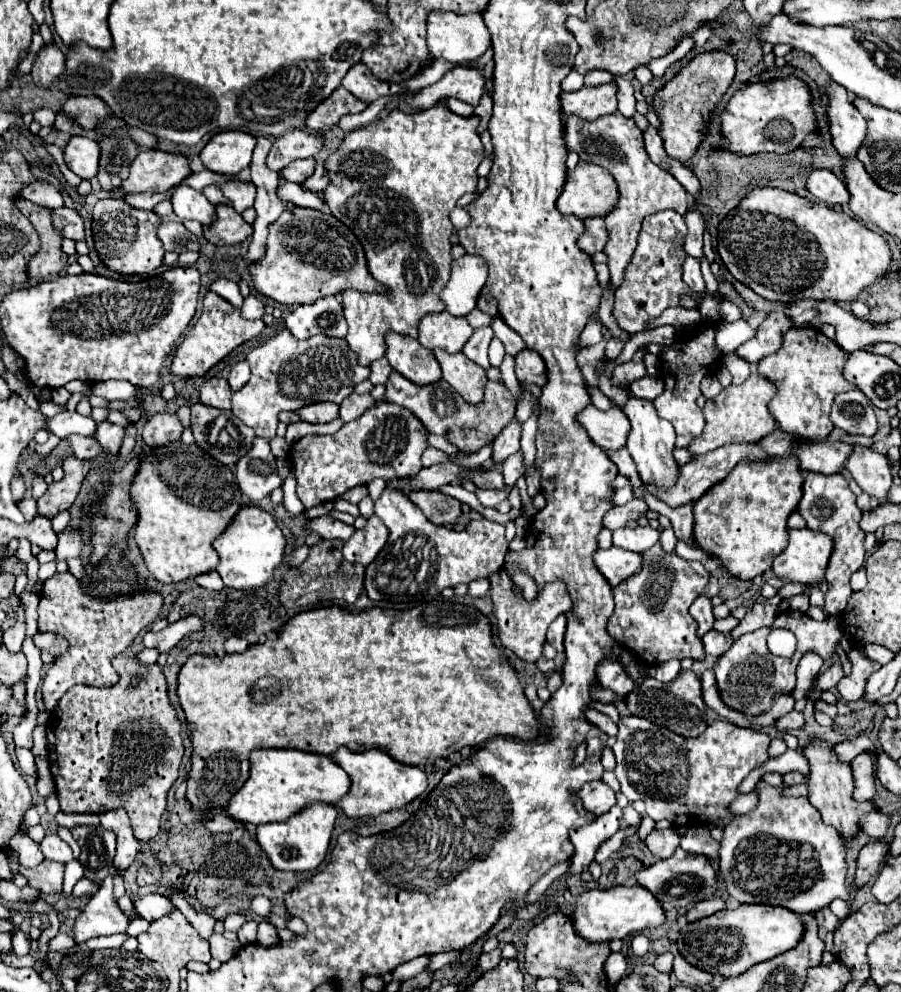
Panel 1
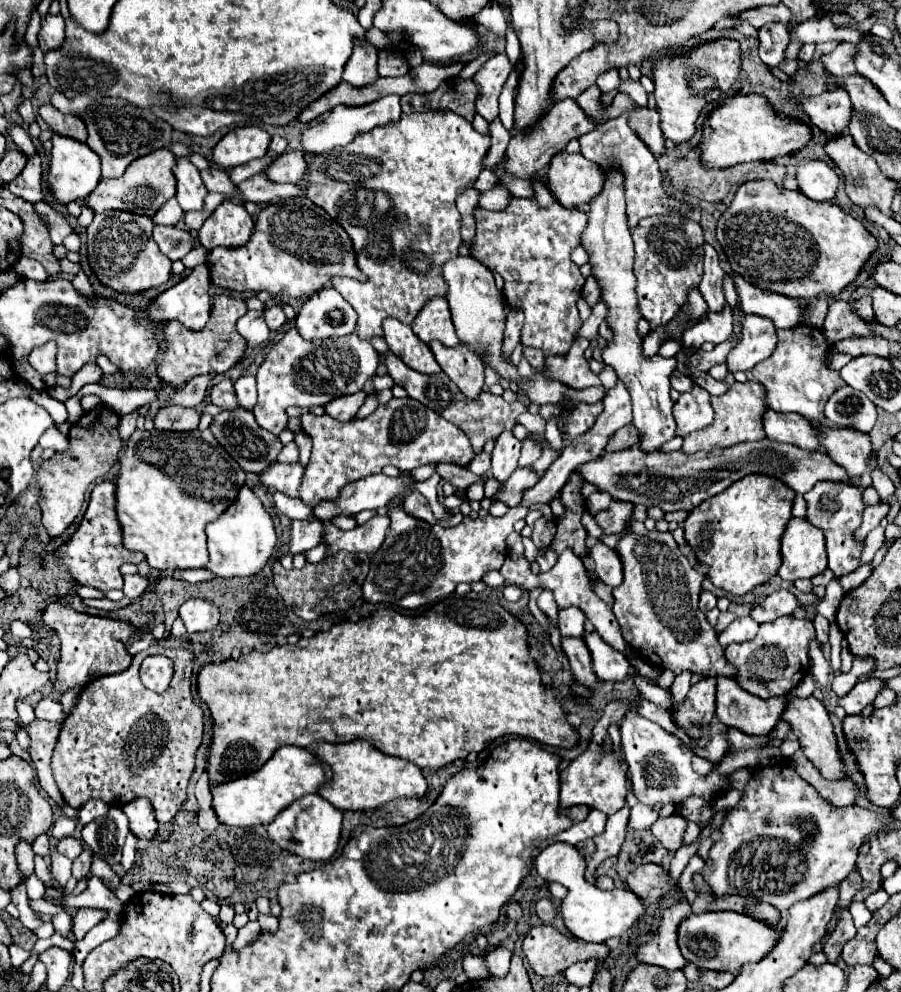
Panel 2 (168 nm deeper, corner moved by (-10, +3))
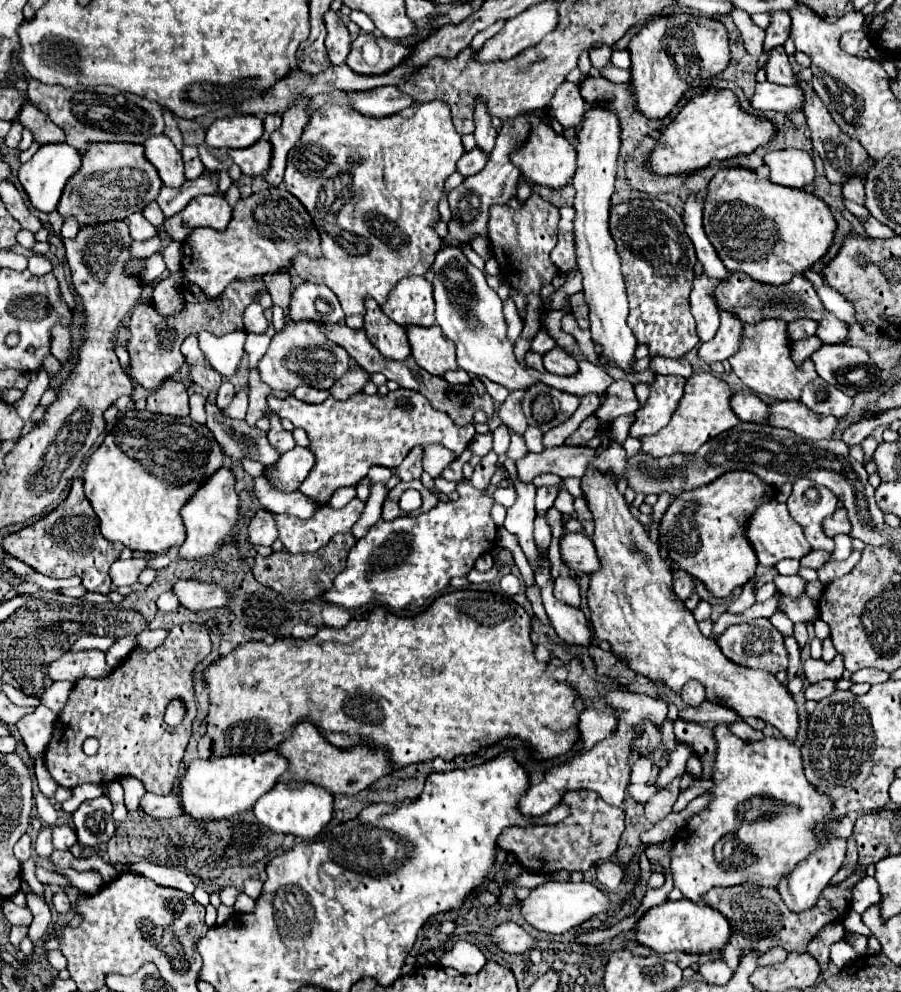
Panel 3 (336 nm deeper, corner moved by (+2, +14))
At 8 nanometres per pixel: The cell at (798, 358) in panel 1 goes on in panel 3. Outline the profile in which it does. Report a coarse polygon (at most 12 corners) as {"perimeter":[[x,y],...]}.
{"perimeter":[[784,320],[744,326],[728,362],[758,396],[800,400],[818,374],[790,356]]}

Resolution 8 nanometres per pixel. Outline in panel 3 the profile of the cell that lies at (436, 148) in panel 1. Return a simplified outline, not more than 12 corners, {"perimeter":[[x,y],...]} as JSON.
{"perimeter":[[446,102],[324,104],[284,184],[346,316],[424,276],[464,154]]}

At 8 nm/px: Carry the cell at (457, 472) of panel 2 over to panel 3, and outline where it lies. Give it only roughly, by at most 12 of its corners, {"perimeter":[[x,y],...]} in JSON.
{"perimeter":[[422,446],[396,468],[400,480],[410,482],[422,474]]}

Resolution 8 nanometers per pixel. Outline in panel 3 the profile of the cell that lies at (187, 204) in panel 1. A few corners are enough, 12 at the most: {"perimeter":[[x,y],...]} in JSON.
{"perimeter":[[164,134],[144,142],[144,154],[164,186],[186,182],[182,154]]}

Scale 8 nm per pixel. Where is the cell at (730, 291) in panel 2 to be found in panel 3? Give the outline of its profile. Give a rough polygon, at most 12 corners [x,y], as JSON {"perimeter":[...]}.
{"perimeter":[[722,310],[716,336],[702,342],[704,364],[722,362],[740,350],[744,322]]}

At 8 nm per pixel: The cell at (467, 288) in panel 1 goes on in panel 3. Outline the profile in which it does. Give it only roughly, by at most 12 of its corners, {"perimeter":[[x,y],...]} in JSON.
{"perimeter":[[458,246],[434,260],[436,322],[458,366],[508,390],[600,394],[612,378],[522,366],[500,296]]}

